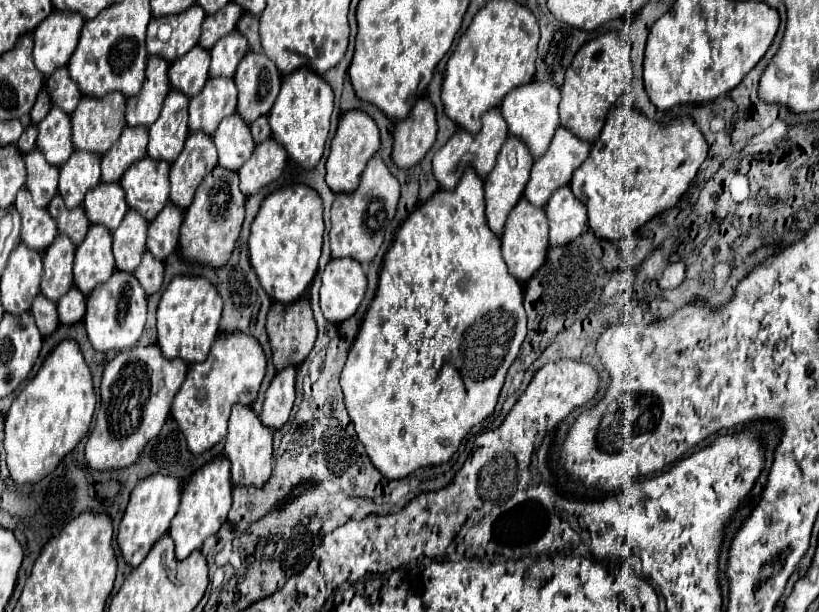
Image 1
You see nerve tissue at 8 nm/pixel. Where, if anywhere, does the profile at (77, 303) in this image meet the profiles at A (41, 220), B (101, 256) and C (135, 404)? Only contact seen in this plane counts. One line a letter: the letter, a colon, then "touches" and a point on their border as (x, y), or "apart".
A: apart
B: touches (80, 290)
C: apart

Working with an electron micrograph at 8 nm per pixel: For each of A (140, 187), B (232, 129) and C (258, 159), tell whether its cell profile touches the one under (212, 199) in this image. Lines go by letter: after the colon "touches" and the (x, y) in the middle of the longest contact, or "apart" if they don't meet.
A: apart
B: touches (227, 168)
C: touches (240, 187)

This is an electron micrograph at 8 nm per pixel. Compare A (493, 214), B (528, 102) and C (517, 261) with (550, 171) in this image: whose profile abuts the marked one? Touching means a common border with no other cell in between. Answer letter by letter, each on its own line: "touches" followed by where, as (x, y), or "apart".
A: touches (529, 177)
B: touches (549, 144)
C: touches (531, 202)

